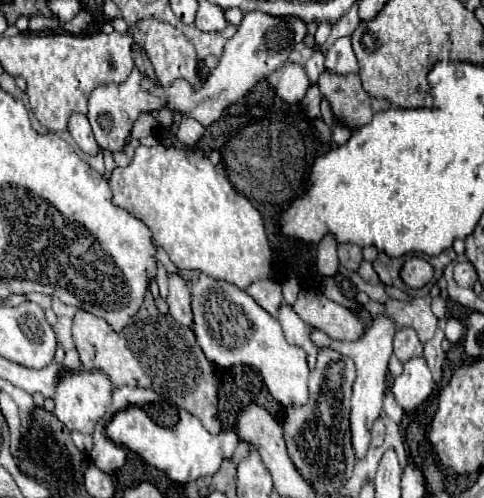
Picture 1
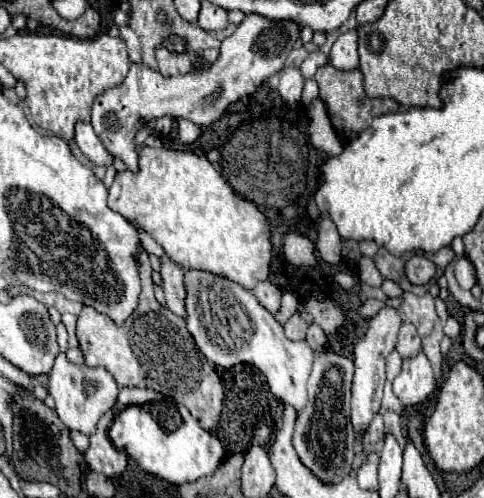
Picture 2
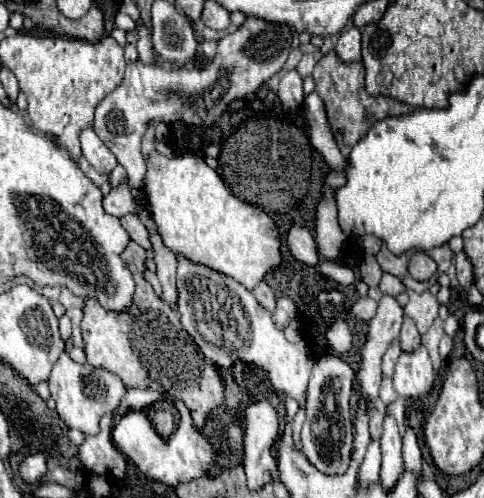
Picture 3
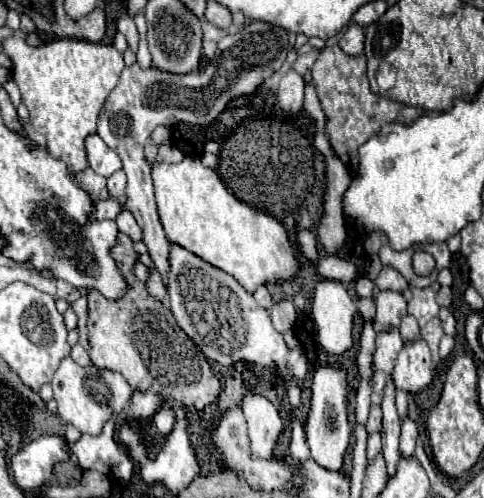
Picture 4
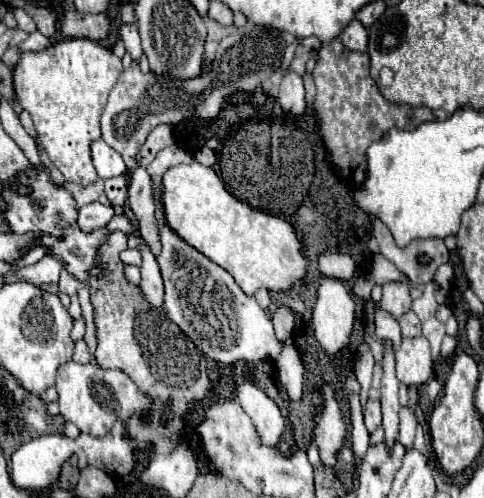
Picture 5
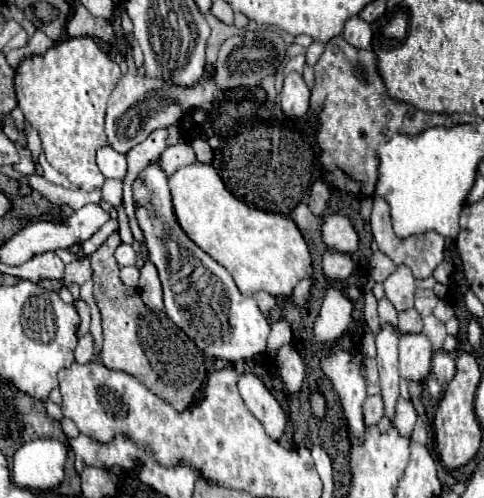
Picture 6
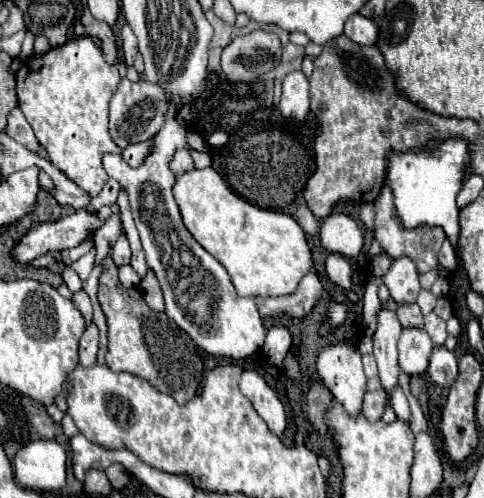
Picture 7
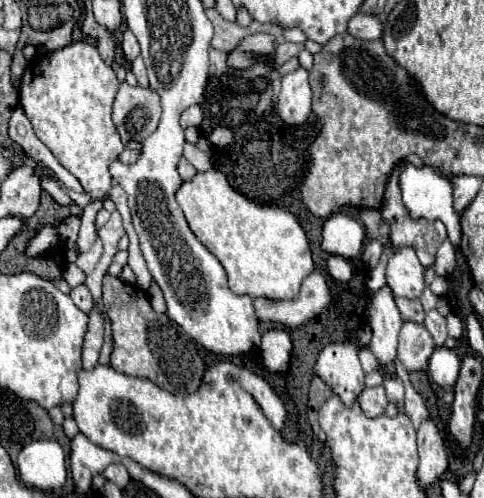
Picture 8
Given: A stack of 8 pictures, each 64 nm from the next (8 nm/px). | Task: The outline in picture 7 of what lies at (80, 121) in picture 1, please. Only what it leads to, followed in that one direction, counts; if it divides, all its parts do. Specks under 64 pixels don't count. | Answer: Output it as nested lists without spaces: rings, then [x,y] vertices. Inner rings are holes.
[[[168,102],[164,126],[156,136],[152,136],[152,152],[138,168],[128,166],[120,154],[104,156],[102,164],[106,174],[116,178],[128,192],[132,216],[146,254],[146,264],[156,274],[164,292],[166,316],[174,320],[208,354],[246,358],[262,348],[266,328],[258,314],[256,300],[240,298],[236,294],[226,268],[194,240],[182,222],[180,208],[172,196],[176,174],[168,166],[174,152],[186,146],[186,130],[176,122],[176,110],[176,104]]]

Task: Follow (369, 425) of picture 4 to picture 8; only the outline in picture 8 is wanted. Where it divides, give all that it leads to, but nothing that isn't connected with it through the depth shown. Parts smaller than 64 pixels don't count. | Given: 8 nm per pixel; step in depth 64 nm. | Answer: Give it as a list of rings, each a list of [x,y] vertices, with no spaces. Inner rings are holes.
[[[374,386],[374,388],[364,388],[358,396],[360,406],[364,408],[366,416],[380,416],[386,410],[386,392],[384,386]]]

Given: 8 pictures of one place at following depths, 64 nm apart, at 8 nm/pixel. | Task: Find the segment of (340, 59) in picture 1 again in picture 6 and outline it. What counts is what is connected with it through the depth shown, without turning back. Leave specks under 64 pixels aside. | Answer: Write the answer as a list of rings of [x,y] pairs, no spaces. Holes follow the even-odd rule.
[[[360,16],[348,18],[342,36],[344,36],[344,40],[348,40],[348,44],[352,44],[356,48],[370,48],[370,44],[372,44],[372,28]]]

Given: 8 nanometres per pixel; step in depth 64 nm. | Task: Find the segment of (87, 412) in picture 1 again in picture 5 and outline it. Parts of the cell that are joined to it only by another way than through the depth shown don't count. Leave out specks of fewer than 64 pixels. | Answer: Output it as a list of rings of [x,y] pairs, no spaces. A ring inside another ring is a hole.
[[[68,362],[60,366],[56,374],[56,390],[60,394],[58,404],[62,418],[76,424],[80,432],[96,438],[106,436],[116,420],[126,422],[132,416],[146,416],[154,404],[154,400],[140,392],[138,386],[122,370],[106,370],[94,362]]]

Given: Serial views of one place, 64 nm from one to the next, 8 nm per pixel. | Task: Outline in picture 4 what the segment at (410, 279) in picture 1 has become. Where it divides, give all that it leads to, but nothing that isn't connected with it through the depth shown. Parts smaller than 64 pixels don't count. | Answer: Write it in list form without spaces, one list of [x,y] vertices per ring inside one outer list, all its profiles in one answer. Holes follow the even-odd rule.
[[[416,252],[414,254],[414,272],[420,276],[426,276],[434,270],[434,258],[428,252]]]

